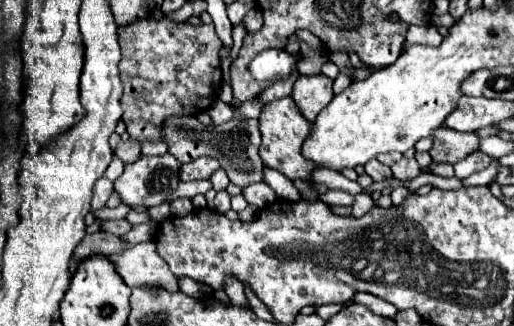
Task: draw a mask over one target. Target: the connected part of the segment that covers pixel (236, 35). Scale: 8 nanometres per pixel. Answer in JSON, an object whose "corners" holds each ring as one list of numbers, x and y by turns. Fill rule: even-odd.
{"corners":[[239,22,239,24,233,28,233,52,231,52,233,60,237,58,237,52,239,52,239,48,241,48,241,42,243,42,243,36,245,36,245,34,247,34,245,24]]}

